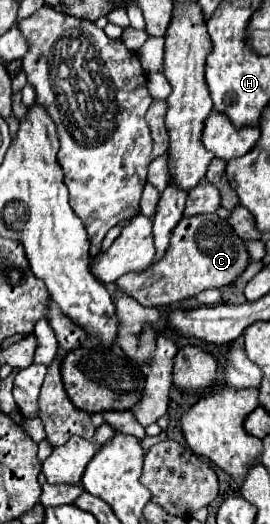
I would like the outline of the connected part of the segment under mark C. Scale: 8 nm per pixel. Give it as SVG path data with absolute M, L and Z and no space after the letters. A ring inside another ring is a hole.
M201 214L201 216L191 216L191 218L185 216L175 226L175 236L171 236L171 246L169 246L167 254L163 256L163 260L153 264L151 268L147 268L143 272L123 274L123 278L119 278L115 282L115 288L119 292L135 298L141 306L169 306L173 302L193 298L207 288L223 288L223 286L233 284L243 274L243 270L247 268L249 262L251 260L249 260L245 242L241 242L237 238L237 234L233 232L233 228L229 226L227 220L221 220L217 214Z

